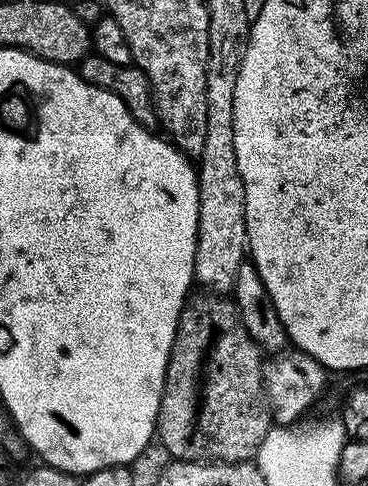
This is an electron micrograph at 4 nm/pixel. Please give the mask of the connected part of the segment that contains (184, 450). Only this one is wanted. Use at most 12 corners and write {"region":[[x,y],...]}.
{"region":[[193,294],[176,326],[158,442],[247,463],[274,426],[236,305]]}

